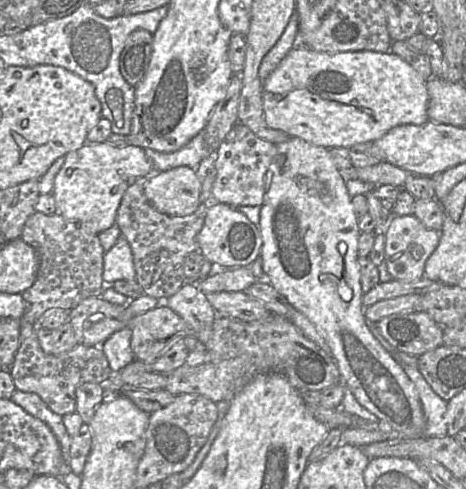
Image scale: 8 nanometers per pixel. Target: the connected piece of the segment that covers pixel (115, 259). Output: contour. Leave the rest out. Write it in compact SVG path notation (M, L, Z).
M120 234L114 246L103 256L103 281L135 280L133 254L128 241Z

